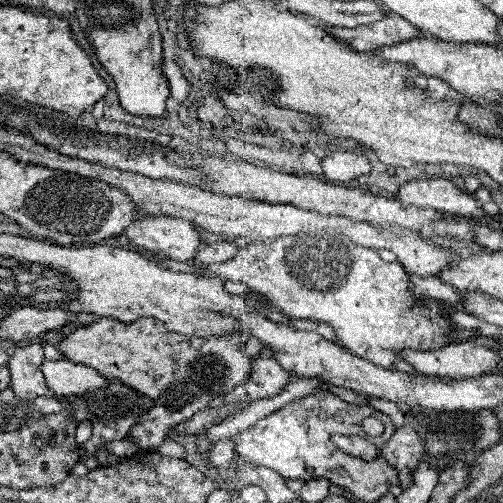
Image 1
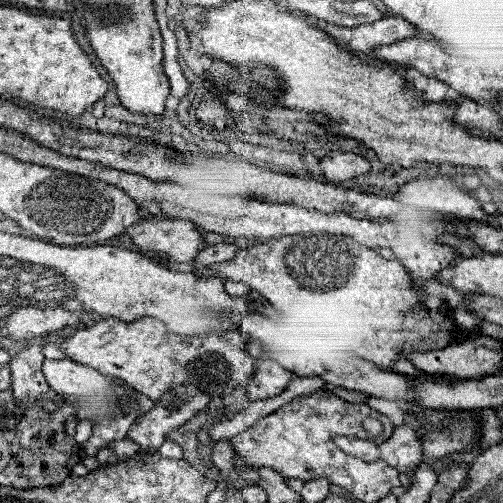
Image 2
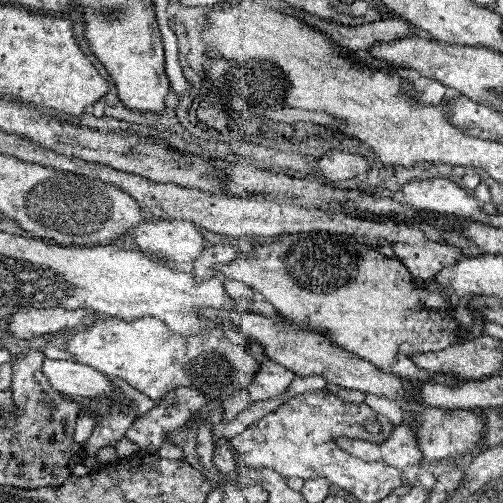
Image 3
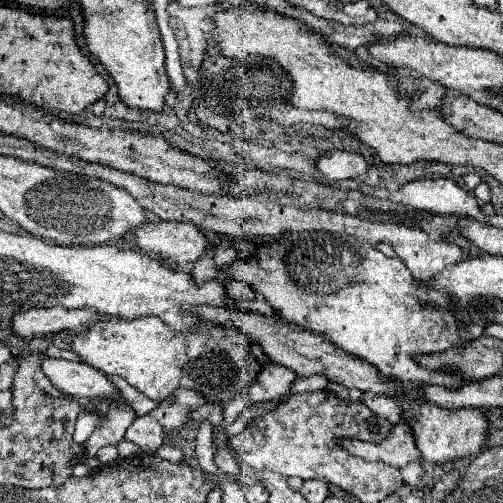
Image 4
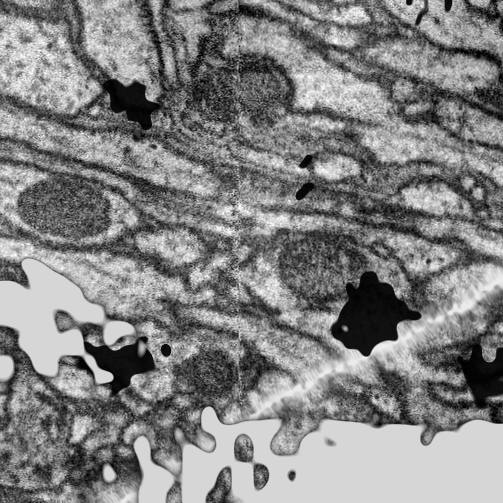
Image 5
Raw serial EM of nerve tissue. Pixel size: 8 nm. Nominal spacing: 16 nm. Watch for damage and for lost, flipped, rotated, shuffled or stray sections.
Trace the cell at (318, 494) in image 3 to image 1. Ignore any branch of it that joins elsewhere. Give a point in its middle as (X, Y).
(314, 491)

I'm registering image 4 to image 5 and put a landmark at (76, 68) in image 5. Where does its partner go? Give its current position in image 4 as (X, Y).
(80, 65)

